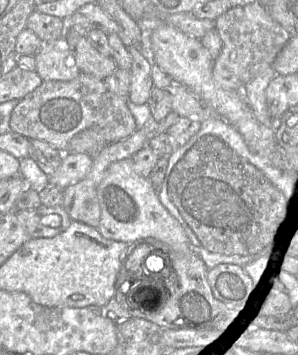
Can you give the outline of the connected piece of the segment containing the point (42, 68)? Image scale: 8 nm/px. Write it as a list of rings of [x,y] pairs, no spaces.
[[[63,38],[43,43],[35,59],[36,71],[43,81],[69,81],[80,74],[68,43]]]

